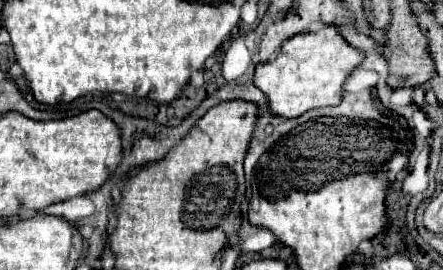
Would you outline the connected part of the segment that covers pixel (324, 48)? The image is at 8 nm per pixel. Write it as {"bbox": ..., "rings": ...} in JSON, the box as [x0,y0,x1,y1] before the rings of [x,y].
{"bbox":[254,26,364,118],"rings":[[[326,26],[318,32],[298,34],[286,40],[274,60],[260,62],[254,72],[254,84],[268,98],[268,110],[274,116],[296,118],[308,110],[338,106],[342,100],[342,84],[352,70],[364,60],[364,54],[352,48],[336,30]]]}

